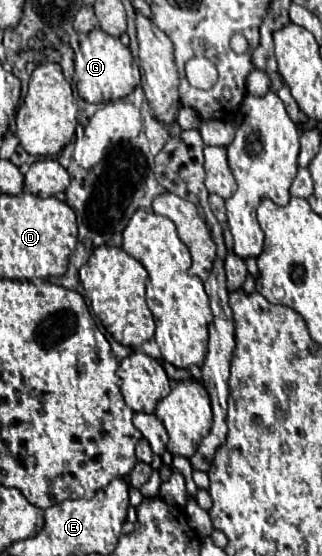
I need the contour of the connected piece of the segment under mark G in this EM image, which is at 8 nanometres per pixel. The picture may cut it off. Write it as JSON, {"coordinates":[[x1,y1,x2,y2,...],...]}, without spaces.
{"coordinates":[[95,28,93,32,81,38,81,46,75,53,74,68,73,82,77,86,77,94,91,104,117,100,131,94,133,88,139,85,141,78,139,68,131,56,131,50,123,46,119,38,109,36,101,28]]}

